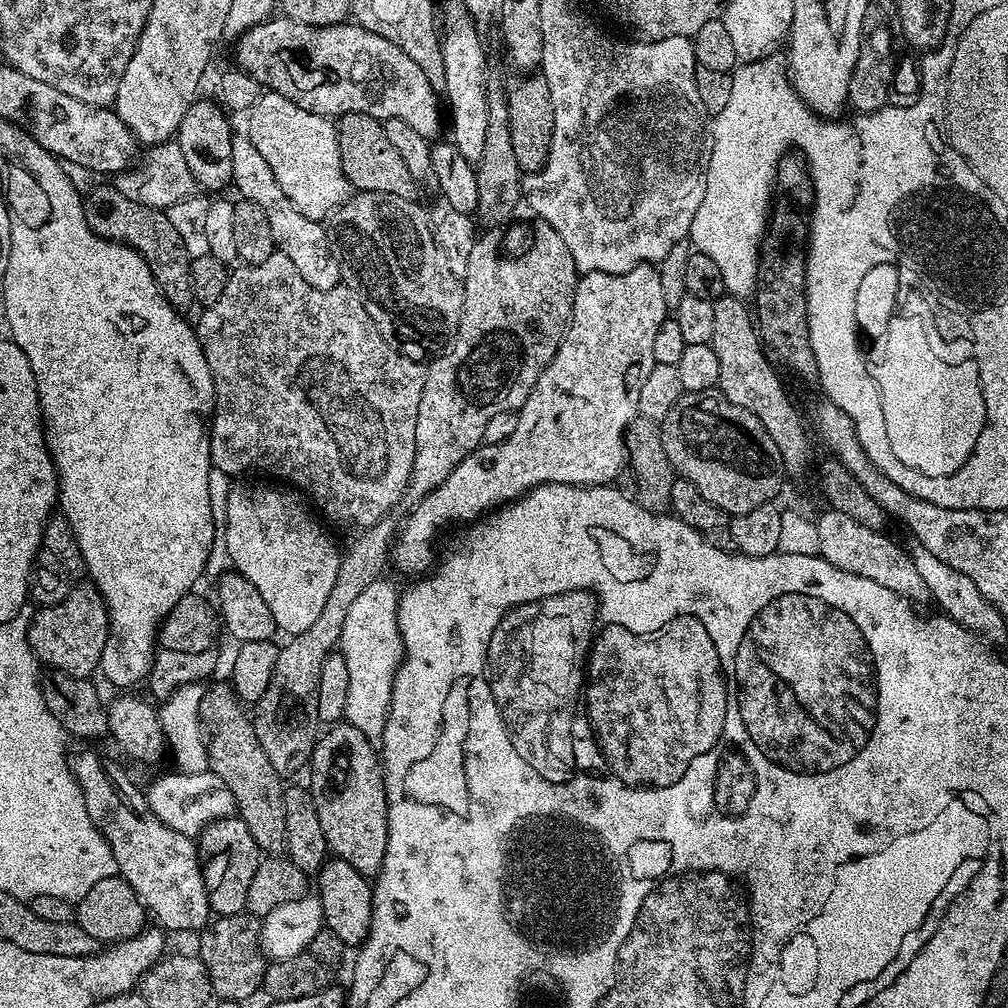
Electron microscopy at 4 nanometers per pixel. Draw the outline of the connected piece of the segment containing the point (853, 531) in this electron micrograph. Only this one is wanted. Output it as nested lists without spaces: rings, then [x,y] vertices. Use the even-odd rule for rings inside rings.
[[[825,511],[825,516],[815,521],[818,532],[819,555],[826,562],[838,566],[838,570],[846,570],[850,574],[858,574],[862,578],[870,578],[870,582],[878,582],[878,586],[886,586],[895,594],[909,602],[929,599],[929,593],[921,575],[915,569],[911,555],[898,548],[881,532],[866,530],[854,518],[841,512]]]

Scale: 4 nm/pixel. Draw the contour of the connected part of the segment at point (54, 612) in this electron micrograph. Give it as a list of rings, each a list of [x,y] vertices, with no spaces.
[[[84,582],[72,589],[62,602],[50,604],[39,609],[40,613],[31,617],[28,625],[28,641],[32,647],[32,653],[36,655],[41,665],[57,672],[65,672],[71,676],[91,677],[100,666],[102,650],[108,641],[108,608],[104,604],[100,591],[91,583]]]

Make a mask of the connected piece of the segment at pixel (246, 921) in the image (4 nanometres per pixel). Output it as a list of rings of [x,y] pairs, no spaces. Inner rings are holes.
[[[247,911],[216,916],[199,933],[200,961],[206,966],[206,974],[210,974],[210,986],[213,997],[221,1001],[248,1000],[264,986],[264,969],[266,957],[260,950],[260,920]],[[220,996],[220,997],[219,997]]]

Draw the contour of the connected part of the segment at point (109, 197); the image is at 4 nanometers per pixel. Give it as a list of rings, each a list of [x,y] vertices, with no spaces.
[[[102,186],[85,195],[84,217],[92,232],[105,240],[117,240],[134,249],[150,266],[160,293],[171,302],[173,308],[185,310],[194,302],[190,261],[182,236],[170,222],[163,209],[142,206],[126,198],[114,186]]]

